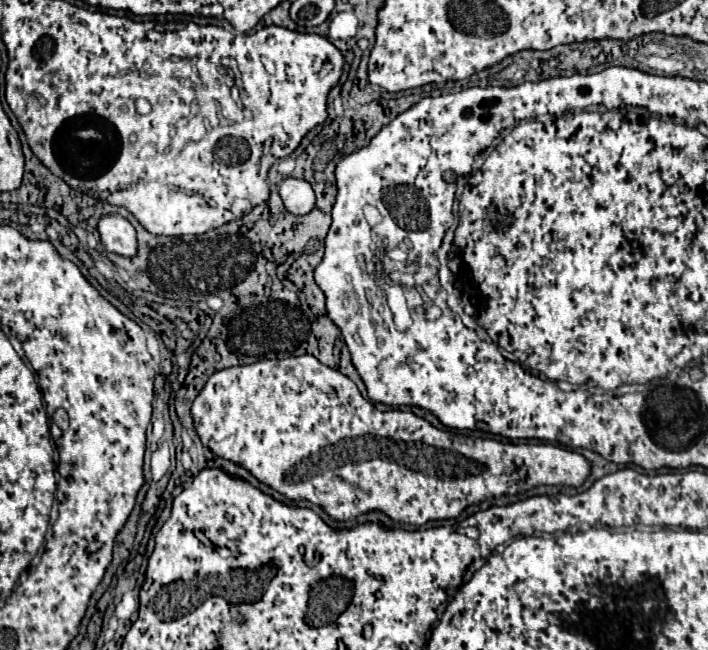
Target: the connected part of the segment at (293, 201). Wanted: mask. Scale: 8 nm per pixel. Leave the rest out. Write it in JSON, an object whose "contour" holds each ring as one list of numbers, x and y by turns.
{"contour":[[284,178,280,188,280,196,284,200,284,206,292,214,308,214,314,208,314,190,306,180,298,178]]}

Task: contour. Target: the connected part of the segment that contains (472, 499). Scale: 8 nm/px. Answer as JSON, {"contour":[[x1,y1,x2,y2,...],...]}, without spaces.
{"contour":[[310,354,214,372,192,404,192,418,202,444,216,456,244,466,256,480,290,500,318,504,336,522,378,510,394,522,422,526,430,520,458,518,466,506,506,494,524,494,542,484,578,488,590,476,590,462,582,454,560,446,504,444,470,436,466,444,414,412,382,412,362,398,348,376]]}

